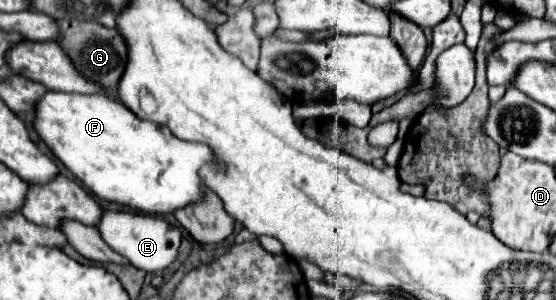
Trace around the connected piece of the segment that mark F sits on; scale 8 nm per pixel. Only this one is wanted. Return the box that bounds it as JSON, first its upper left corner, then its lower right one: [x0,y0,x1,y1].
[33,91,215,213]

